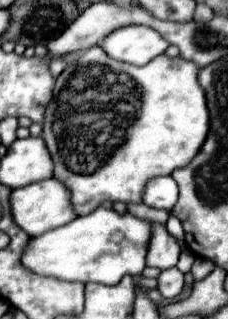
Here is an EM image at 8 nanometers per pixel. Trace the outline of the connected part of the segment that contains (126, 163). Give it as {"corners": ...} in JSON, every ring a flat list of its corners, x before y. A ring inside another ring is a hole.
{"corners":[[101,46,91,48,91,54,87,56,87,60,77,60,73,64,69,64,63,74,57,78,55,90,53,90,53,100,47,106,47,114,45,114,45,124,43,124,43,140,49,148,49,154,55,162,55,178,63,180,67,184,67,188,71,190,71,202,75,208,83,206,83,214,89,214,91,208,95,210,101,202,141,202,143,196,143,188,147,184,147,180,155,178,155,176,169,176,173,170,187,166,187,162,191,162,191,158,199,152,199,148,203,146,207,134,209,134,209,110,207,110,207,98,197,82,197,74,199,74,199,66,195,66,193,62,187,62,183,58,167,58,165,54,153,58,147,66,131,66,131,64,123,64,117,60,111,60],[89,68,97,68,101,70,101,76,91,74,93,78,85,78]]}

